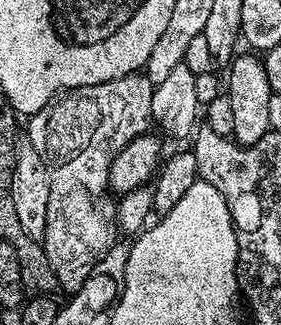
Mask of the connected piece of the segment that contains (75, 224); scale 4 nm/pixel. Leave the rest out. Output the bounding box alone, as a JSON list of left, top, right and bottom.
[27,74,154,294]

